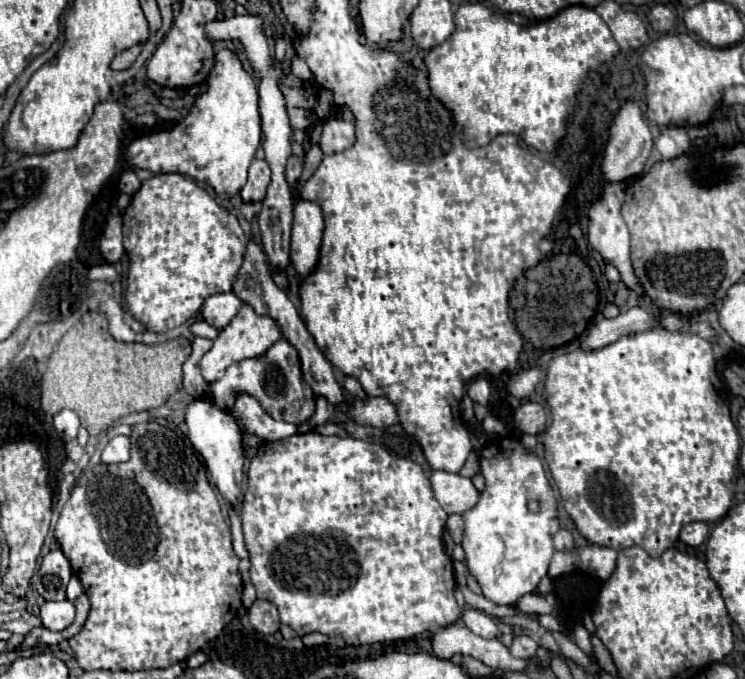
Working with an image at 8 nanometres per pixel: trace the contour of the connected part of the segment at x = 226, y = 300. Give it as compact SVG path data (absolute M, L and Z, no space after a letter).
M227 292L227 294L213 294L205 300L201 312L203 312L203 320L211 326L215 326L217 330L225 328L235 316L237 312L241 310L243 302L233 294L233 292Z

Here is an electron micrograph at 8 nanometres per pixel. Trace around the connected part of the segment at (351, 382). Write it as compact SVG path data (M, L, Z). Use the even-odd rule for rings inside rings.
M345 376L343 388L345 388L351 396L355 396L355 398L367 398L367 394L365 394L363 388L361 388L361 384L359 384L355 378L351 378L351 376Z

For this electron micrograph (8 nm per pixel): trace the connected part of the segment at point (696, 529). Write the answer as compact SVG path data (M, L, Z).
M693 522L693 524L685 524L685 526L681 528L679 540L681 540L683 544L687 544L687 546L697 548L697 546L701 546L701 544L705 542L707 534L709 534L709 526L707 526L707 524L703 524L703 522Z

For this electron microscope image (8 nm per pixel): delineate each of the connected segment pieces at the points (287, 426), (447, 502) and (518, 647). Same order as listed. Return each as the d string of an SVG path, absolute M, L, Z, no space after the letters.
M241 394L235 402L235 412L233 416L237 418L237 424L245 434L253 434L261 440L283 440L289 438L297 432L297 426L291 422L277 422L265 410L259 406L259 402L247 394Z
M433 472L429 480L433 496L447 514L463 514L477 504L479 492L469 478L451 472Z
M515 636L509 652L511 652L515 658L529 660L529 658L535 656L537 648L539 648L539 646L537 646L537 642L535 642L531 636Z

